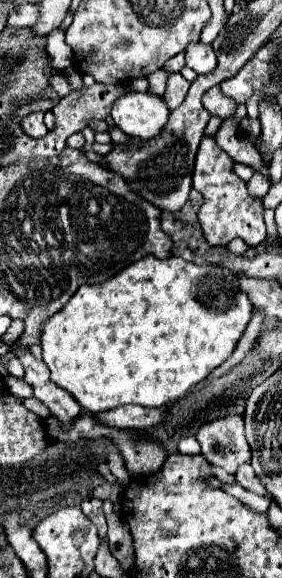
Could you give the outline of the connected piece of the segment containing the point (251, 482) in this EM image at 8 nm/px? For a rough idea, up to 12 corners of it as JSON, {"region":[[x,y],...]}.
{"region":[[250,463],[238,467],[236,479],[246,491],[266,495]]}

